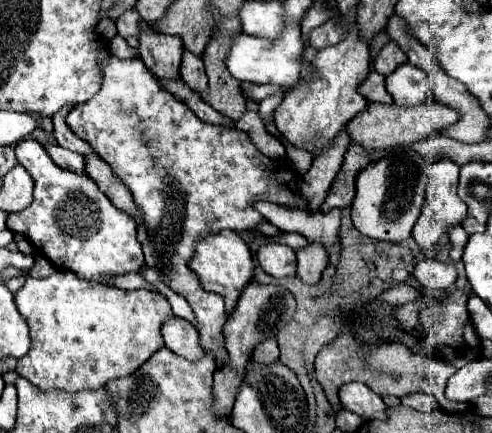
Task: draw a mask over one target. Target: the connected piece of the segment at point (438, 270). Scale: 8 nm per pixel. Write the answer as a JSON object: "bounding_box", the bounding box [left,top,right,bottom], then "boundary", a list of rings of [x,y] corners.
{"bounding_box":[413,260,457,290],"boundary":[[[425,260],[415,266],[413,276],[431,290],[447,290],[457,282],[457,268],[439,260]]]}

